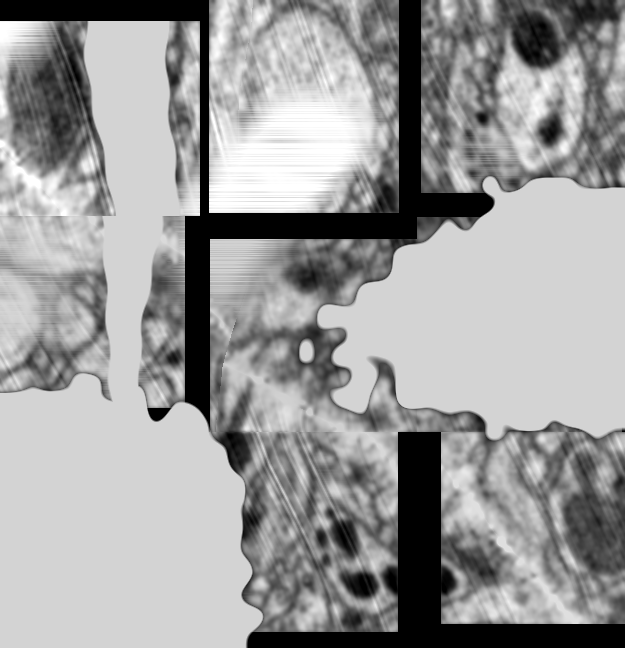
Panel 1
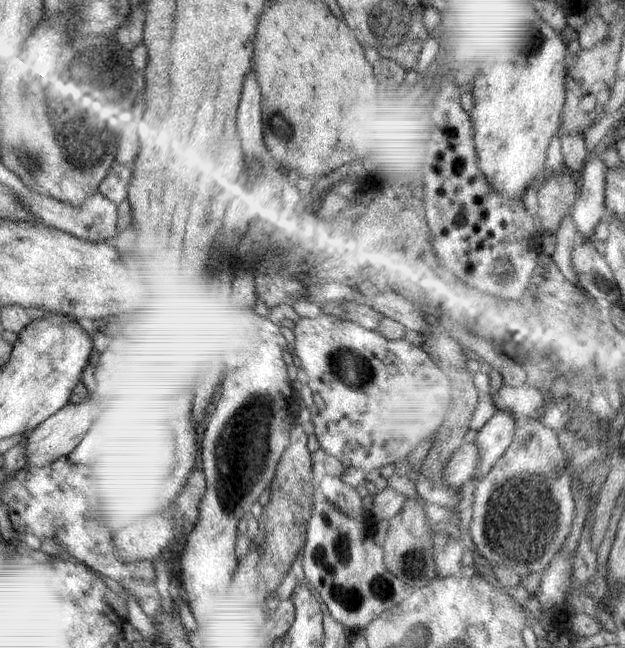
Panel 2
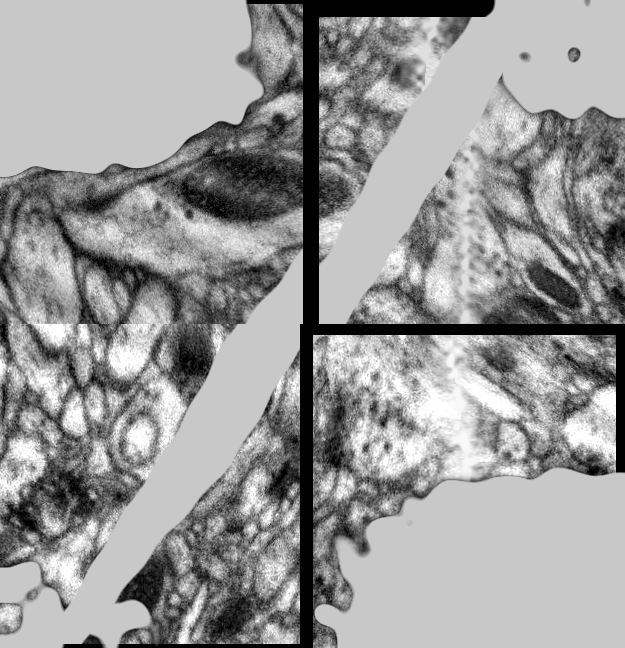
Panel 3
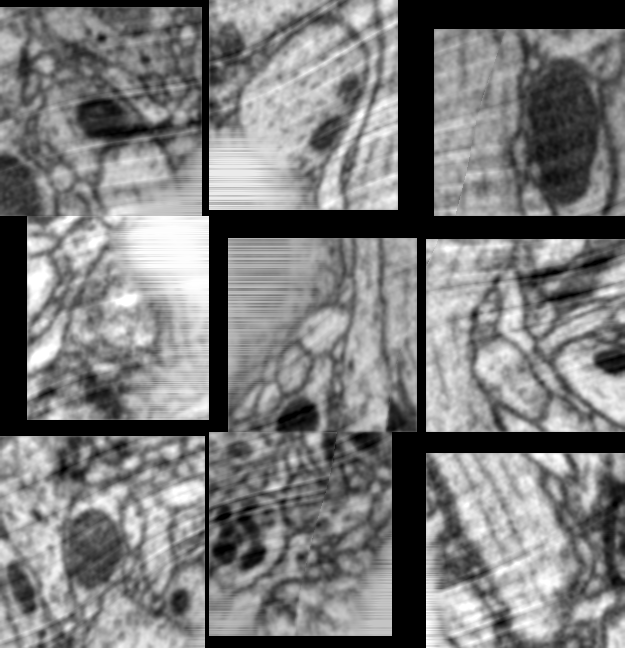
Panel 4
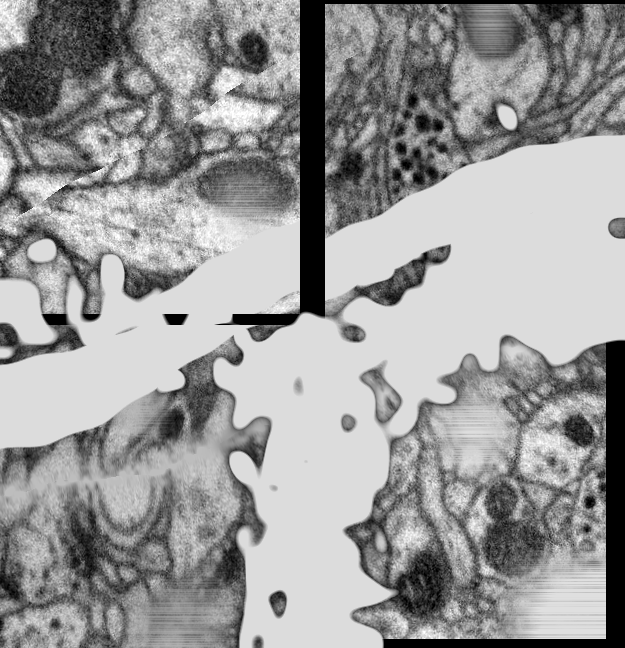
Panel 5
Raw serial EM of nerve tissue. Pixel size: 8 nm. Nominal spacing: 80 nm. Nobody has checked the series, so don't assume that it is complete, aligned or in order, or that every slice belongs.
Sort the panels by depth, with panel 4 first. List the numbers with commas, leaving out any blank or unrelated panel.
4, 2, 1, 5, 3

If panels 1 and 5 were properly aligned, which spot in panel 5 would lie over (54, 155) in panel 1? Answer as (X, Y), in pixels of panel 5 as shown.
(91, 81)

